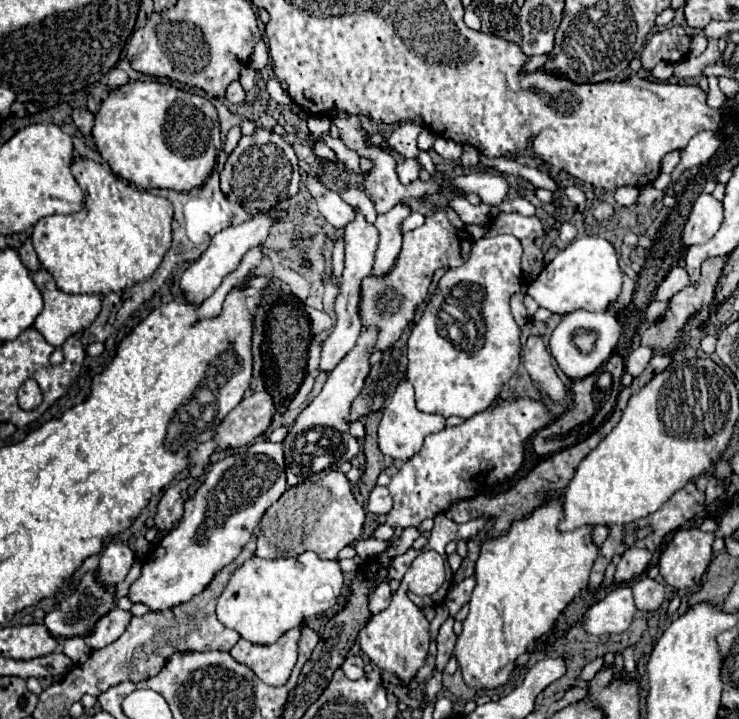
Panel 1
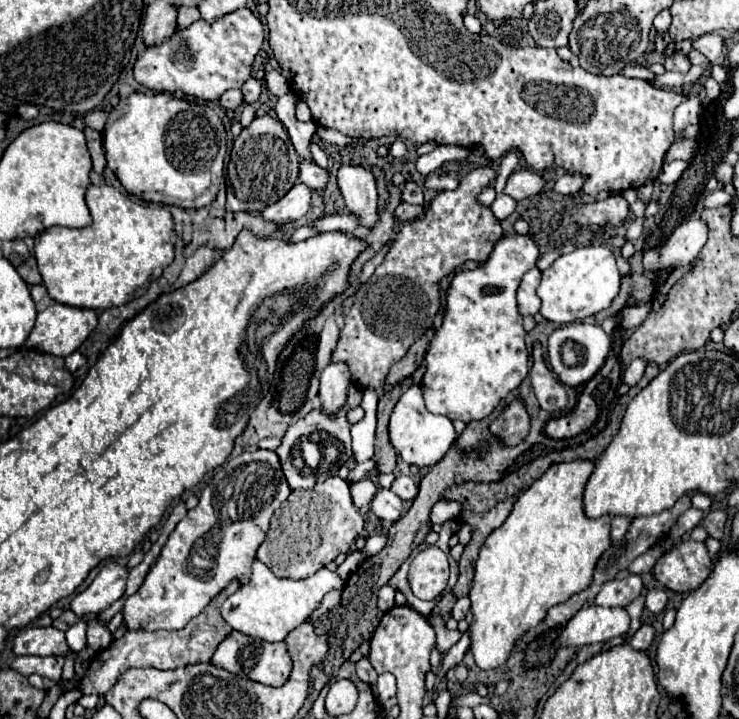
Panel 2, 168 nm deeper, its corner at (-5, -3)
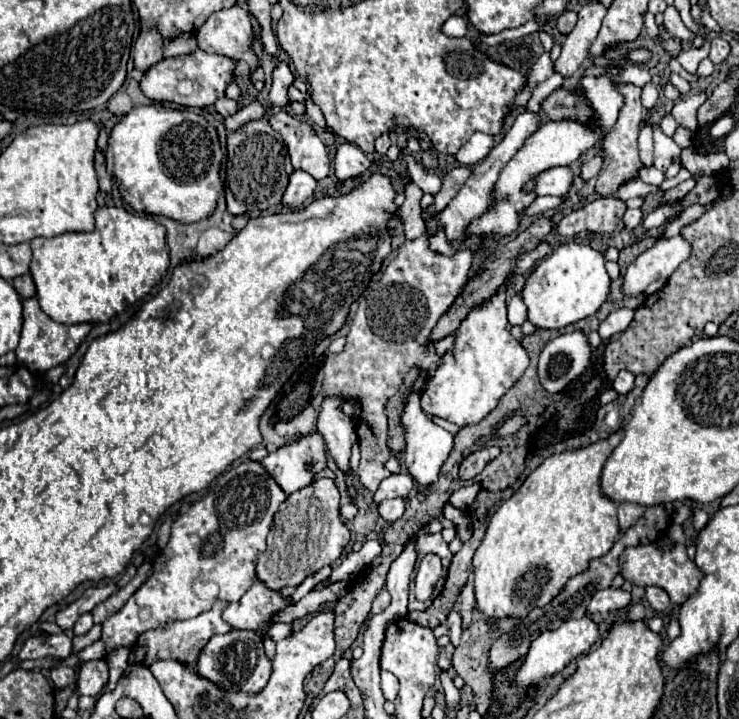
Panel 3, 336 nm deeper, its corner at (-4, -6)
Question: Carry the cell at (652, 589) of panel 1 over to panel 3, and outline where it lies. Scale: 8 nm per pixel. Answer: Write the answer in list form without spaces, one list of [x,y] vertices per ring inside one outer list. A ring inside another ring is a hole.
[[[650,586],[650,588],[646,588],[646,600],[648,600],[648,604],[650,604],[656,612],[666,610],[666,608],[670,606],[668,592],[662,590],[662,588],[658,588],[658,586]]]

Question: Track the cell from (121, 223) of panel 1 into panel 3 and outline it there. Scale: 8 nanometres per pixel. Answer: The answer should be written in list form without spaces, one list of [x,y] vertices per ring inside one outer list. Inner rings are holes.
[[[98,208],[94,232],[64,232],[52,238],[34,238],[30,274],[36,284],[36,300],[40,308],[60,324],[98,324],[122,314],[132,290],[132,302],[148,294],[168,272],[170,258],[166,246],[166,230],[146,214],[130,214],[124,208]]]

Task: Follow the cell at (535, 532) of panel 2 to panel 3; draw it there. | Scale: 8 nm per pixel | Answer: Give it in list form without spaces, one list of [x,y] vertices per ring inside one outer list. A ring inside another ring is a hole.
[[[624,430],[612,432],[608,438],[598,440],[584,448],[566,450],[546,458],[522,486],[502,502],[502,506],[490,518],[486,536],[474,554],[474,592],[476,606],[486,618],[498,616],[526,616],[534,606],[546,606],[558,590],[574,576],[586,570],[590,558],[604,556],[616,538],[620,536],[616,510],[618,504],[612,502],[600,490],[600,476],[606,458],[624,438]]]

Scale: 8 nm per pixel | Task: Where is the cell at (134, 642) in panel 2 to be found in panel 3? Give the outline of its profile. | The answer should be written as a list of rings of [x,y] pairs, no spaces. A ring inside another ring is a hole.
[[[218,600],[210,610],[202,612],[202,614],[194,616],[194,618],[188,618],[188,620],[174,620],[174,622],[162,626],[162,628],[154,628],[154,630],[144,632],[144,634],[138,638],[138,642],[136,642],[136,644],[146,644],[146,646],[148,646],[148,654],[146,654],[144,664],[150,666],[150,662],[156,662],[158,658],[170,658],[170,660],[188,662],[190,666],[194,666],[194,662],[196,662],[196,658],[198,658],[202,646],[208,642],[210,636],[214,636],[216,632],[226,634],[226,632],[232,630],[232,626],[226,624],[226,622],[222,620],[222,616],[220,616],[222,610],[224,610],[226,606],[228,606],[226,602]]]

